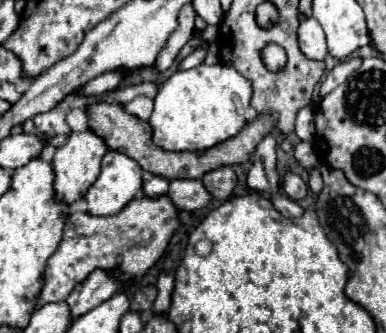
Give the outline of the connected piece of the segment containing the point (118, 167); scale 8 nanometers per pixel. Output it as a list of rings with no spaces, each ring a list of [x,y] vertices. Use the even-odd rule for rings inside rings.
[[[108,150],[98,180],[88,188],[84,200],[88,214],[110,216],[120,212],[142,190],[142,168],[130,156]]]

